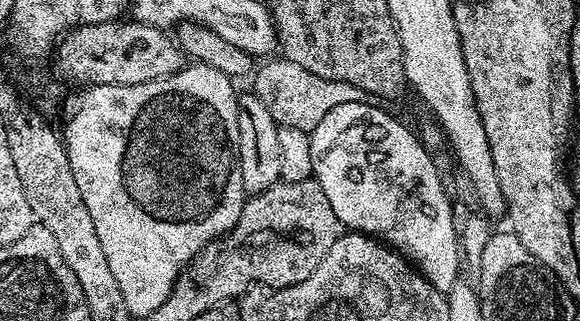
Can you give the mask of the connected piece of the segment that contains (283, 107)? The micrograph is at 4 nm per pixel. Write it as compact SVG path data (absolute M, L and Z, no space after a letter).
M284 58L273 59L266 59L262 63L266 64L256 69L252 77L254 80L251 91L259 98L259 102L263 102L263 106L267 106L271 118L275 118L280 127L295 126L295 130L311 133L315 130L315 126L319 126L319 122L323 122L323 117L330 110L335 110L335 106L343 106L343 102L359 102L366 99L365 92L359 90L359 86L351 86L351 82L335 82L319 78L319 74L303 70L303 66L295 62Z

